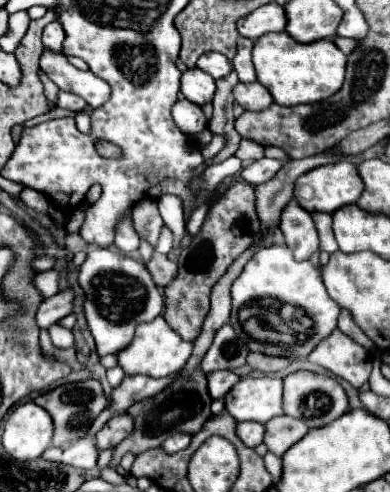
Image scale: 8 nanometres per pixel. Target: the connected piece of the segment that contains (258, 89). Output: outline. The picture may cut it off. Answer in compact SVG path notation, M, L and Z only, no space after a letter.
M240 82L240 84L236 84L234 98L244 110L254 110L254 106L266 106L268 108L274 102L272 94L260 82L252 82L252 84Z

